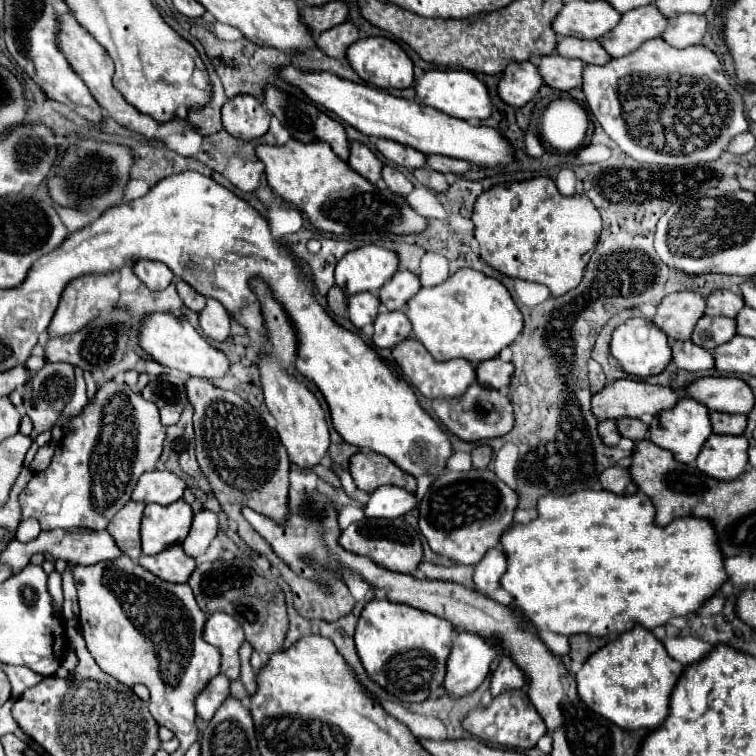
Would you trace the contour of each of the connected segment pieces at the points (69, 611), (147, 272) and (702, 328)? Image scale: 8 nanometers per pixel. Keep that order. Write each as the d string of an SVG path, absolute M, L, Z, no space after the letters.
M67 562L69 566L67 566L67 570L65 570L65 574L62 574L62 588L63 588L63 614L65 614L65 618L67 620L71 620L71 618L77 618L77 614L79 614L79 604L77 591L75 586L73 586L73 578L71 578L71 572L69 572L69 568L71 566L75 566L75 562Z
M139 260L133 272L149 290L163 290L173 282L173 274L169 266L155 260Z
M703 316L697 322L691 340L697 346L703 346L705 350L713 352L715 346L721 346L723 342L729 342L735 334L737 334L737 322L735 322L735 318Z

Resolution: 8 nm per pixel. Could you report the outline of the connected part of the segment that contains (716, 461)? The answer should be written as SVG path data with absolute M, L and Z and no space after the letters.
M711 434L697 456L697 468L715 480L729 482L747 472L747 438Z

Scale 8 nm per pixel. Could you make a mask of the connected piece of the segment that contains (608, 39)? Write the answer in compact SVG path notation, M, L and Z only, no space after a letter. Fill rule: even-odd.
M655 4L629 10L621 16L621 22L601 38L601 44L613 58L619 58L637 50L643 42L659 38L667 22L669 20L655 10Z

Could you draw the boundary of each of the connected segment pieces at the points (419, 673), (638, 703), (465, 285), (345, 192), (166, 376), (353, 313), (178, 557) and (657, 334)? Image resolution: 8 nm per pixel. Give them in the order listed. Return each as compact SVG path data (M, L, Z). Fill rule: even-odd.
M373 600L359 616L355 650L365 672L373 682L385 688L387 694L401 702L423 702L443 684L445 662L451 652L451 632L451 622L435 614L387 600Z
M635 626L591 654L575 674L575 682L581 700L599 716L615 722L623 730L653 730L667 718L669 696L681 672L683 664L667 654L651 630Z
M471 268L457 270L439 286L421 288L415 298L407 302L405 314L411 320L415 340L419 340L435 360L491 360L523 330L523 316L509 290L499 280Z
M291 138L283 146L257 146L255 152L265 164L265 176L273 192L301 208L317 230L351 236L365 230L369 234L421 234L427 228L427 218L417 214L403 196L397 196L387 188L381 190L373 182L367 182L367 178L337 158L337 154L325 142L305 144Z
M167 370L161 376L149 380L143 388L141 396L151 400L161 410L161 424L171 426L179 422L179 416L187 404L187 388L185 388L185 374L177 370Z
M359 292L347 298L347 310L349 310L349 320L353 322L355 328L363 328L367 324L373 324L375 316L379 314L379 298L371 292Z
M179 544L163 550L161 554L155 556L141 556L139 564L147 570L151 570L151 574L155 574L157 578L163 578L167 582L187 582L187 578L191 576L193 568L195 568L195 560L185 556L185 552L181 550Z
M629 318L627 322L615 328L613 340L611 340L611 354L619 360L625 372L639 378L647 378L647 376L663 372L673 358L669 338L663 334L663 330L657 330L655 324L645 318Z

